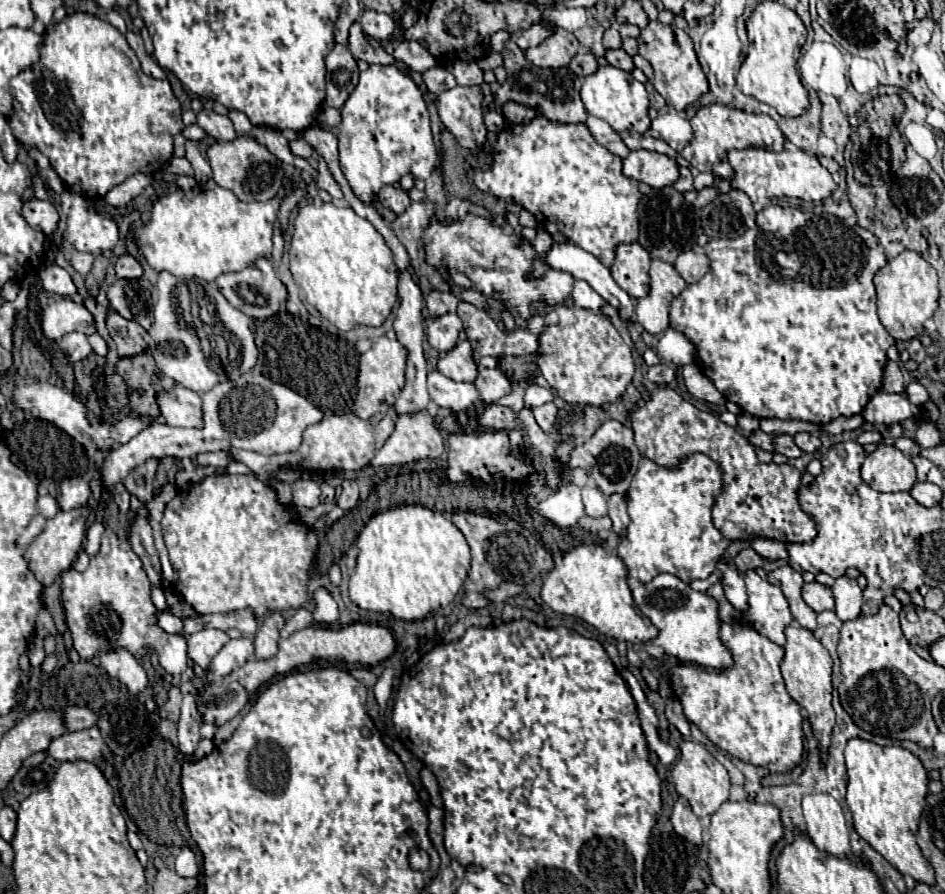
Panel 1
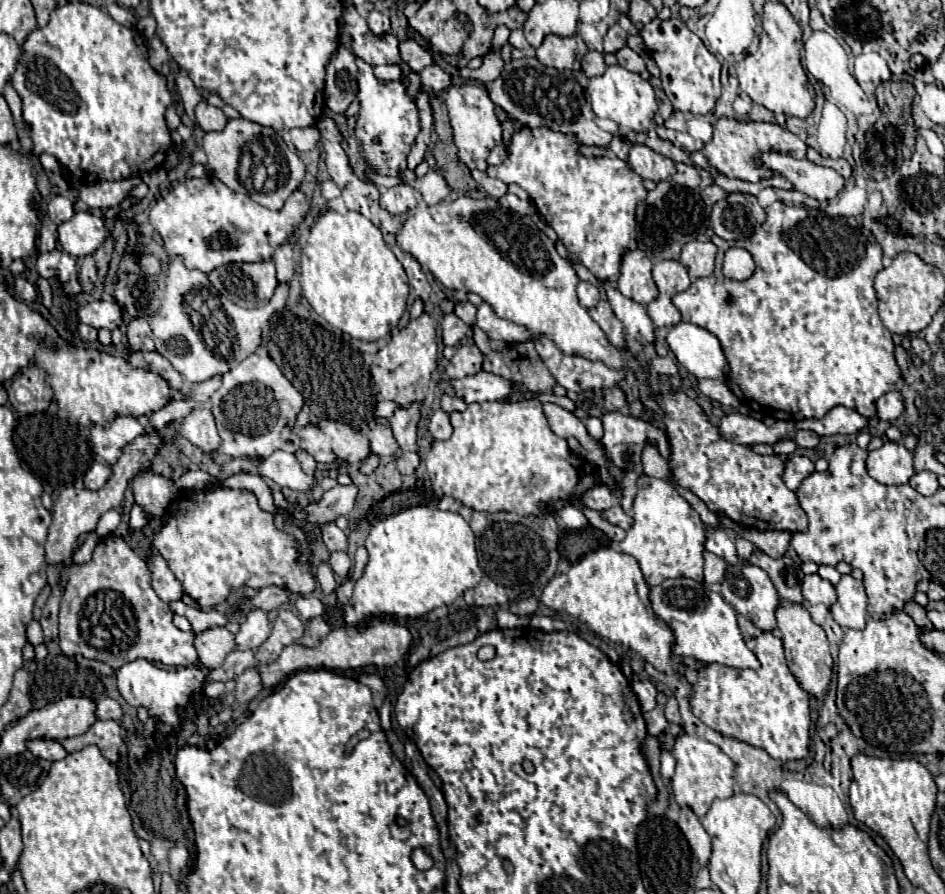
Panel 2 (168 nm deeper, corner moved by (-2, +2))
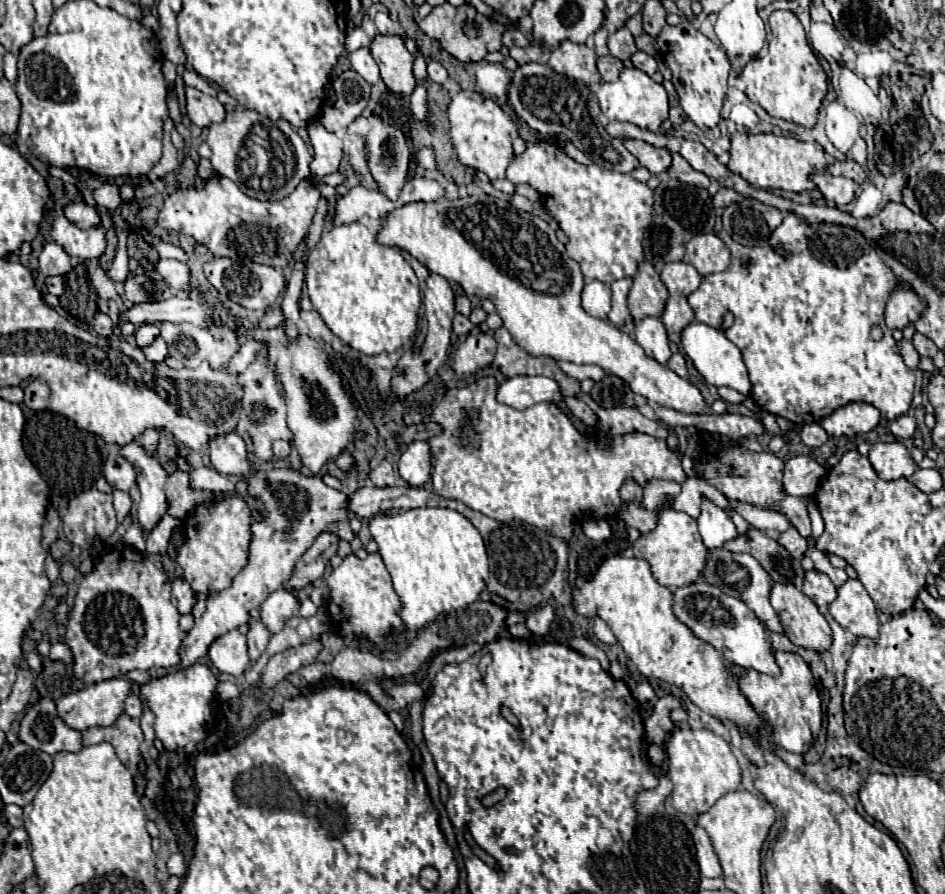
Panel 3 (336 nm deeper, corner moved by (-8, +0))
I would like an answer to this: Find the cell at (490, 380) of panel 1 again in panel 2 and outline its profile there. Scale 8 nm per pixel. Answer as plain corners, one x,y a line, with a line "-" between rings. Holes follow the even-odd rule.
532,341
508,345
502,353
492,351
488,355
488,363
490,373
516,383
518,391
524,393
526,391
552,393
552,387
556,385
556,379
544,365
544,361
538,357

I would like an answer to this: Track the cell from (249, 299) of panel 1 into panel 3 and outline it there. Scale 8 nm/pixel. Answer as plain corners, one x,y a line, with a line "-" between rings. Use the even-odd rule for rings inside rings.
214,257
204,263
206,279
216,287
216,291
230,301
248,307
248,309
266,309
278,301
280,293
286,289
286,279
280,267
258,265
250,259
230,259
230,257

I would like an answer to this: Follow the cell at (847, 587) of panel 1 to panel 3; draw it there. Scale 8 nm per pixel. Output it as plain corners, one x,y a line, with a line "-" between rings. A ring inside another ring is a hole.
848,579
838,589
838,597
830,603
830,615
852,635
878,639
878,611
858,579

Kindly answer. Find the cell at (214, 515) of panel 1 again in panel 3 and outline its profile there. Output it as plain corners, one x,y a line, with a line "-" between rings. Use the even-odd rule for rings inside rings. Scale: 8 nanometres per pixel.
224,497
206,505
198,505
194,509
194,517
198,523
192,527
192,541
186,541
180,547
176,561
184,571
184,579
196,593
222,591
230,587
232,579
248,561
248,545
252,539
250,525
254,517
248,505
238,497

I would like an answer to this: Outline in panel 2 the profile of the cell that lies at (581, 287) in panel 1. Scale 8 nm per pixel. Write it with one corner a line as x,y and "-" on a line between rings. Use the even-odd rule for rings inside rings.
580,281
578,283
578,299
580,305
586,309
596,307
596,303
600,303
600,289
588,281

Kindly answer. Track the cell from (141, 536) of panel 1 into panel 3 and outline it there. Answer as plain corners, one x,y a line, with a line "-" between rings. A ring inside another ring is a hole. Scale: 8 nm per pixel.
176,579
172,581
172,603
176,605
176,609
186,615
192,611
194,603
196,603
196,593
192,593
190,585
184,579

